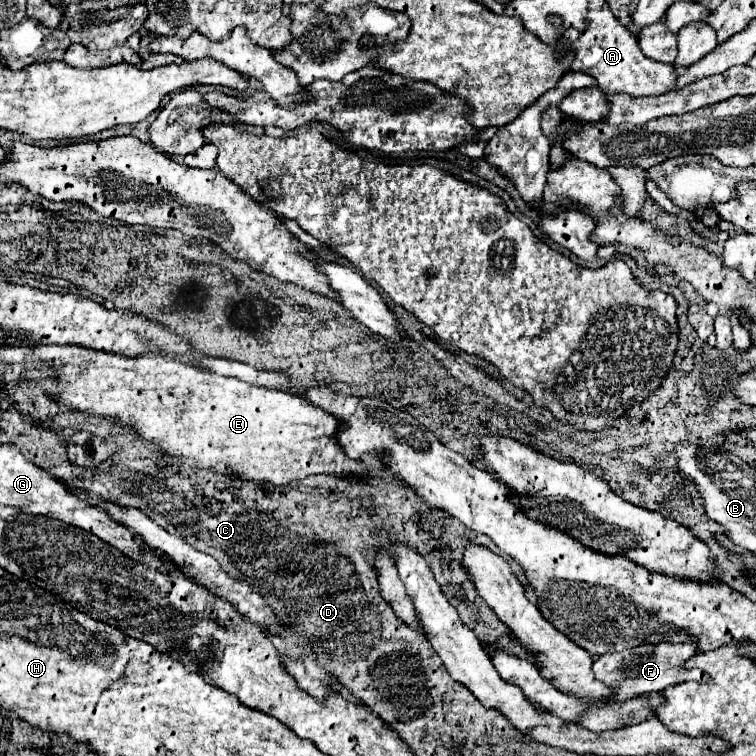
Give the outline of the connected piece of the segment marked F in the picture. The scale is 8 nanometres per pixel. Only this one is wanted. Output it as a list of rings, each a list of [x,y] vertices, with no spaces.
[[[683,642],[683,644],[641,644],[641,646],[635,646],[635,648],[629,648],[629,650],[623,650],[623,652],[611,652],[611,654],[605,654],[605,656],[599,656],[599,660],[593,662],[593,672],[595,672],[595,678],[601,680],[605,686],[611,688],[613,692],[613,698],[609,700],[615,700],[615,702],[623,702],[627,698],[633,698],[633,696],[641,696],[643,692],[663,692],[667,686],[675,686],[675,684],[681,684],[681,682],[687,682],[687,680],[696,680],[697,682],[706,682],[707,674],[697,668],[693,670],[685,670],[683,664],[697,652],[697,646],[695,642]]]

